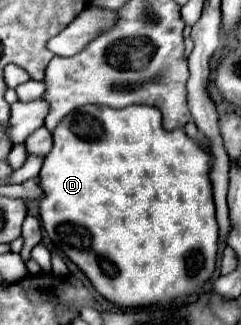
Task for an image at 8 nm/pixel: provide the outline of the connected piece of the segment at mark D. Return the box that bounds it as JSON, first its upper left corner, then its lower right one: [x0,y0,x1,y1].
[39,105,219,307]

